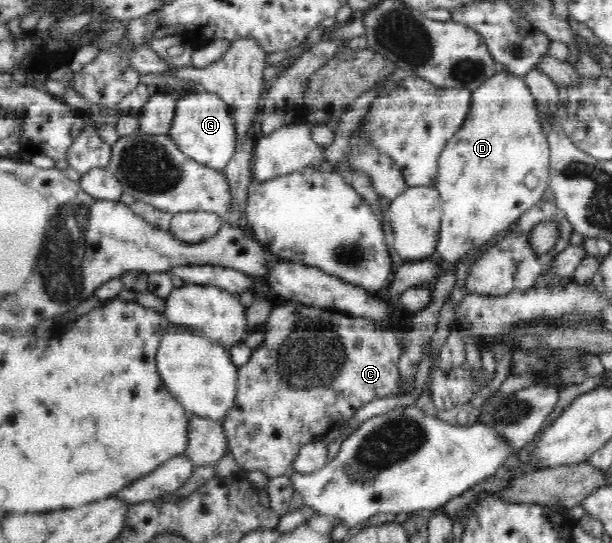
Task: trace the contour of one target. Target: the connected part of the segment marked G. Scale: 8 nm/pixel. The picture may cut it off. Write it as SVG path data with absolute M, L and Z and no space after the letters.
M205 90L180 93L175 106L175 115L168 136L177 147L207 167L223 171L236 152L234 118L228 103L219 95Z

